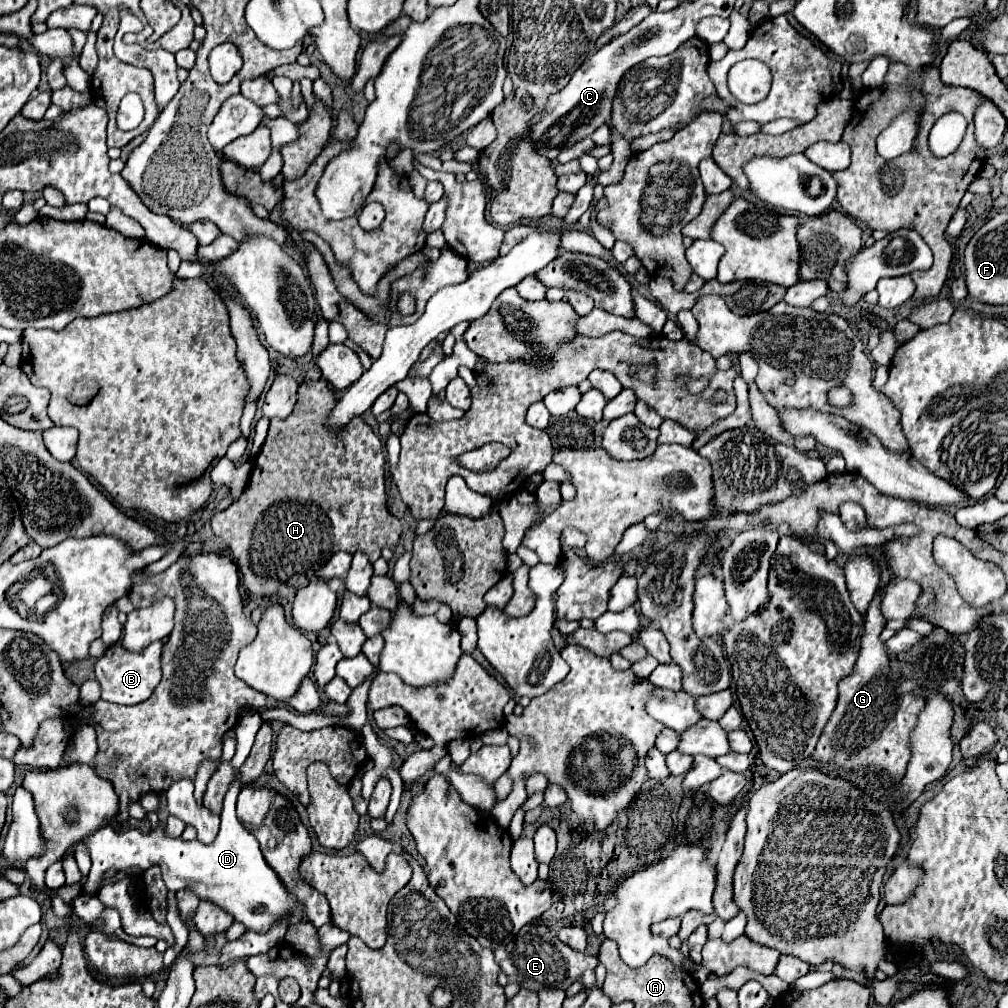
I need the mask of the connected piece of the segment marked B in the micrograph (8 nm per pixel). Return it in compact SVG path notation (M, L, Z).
M161 641L151 643L145 651L139 655L131 655L131 651L125 651L121 643L111 645L105 655L95 663L95 677L101 683L101 699L119 703L119 705L137 705L145 699L151 697L155 687L161 681L161 667L159 667L159 657L161 657Z

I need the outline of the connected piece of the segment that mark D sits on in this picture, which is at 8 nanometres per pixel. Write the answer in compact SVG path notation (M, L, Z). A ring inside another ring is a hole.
M233 783L233 787L225 795L225 805L221 813L221 829L219 835L211 845L203 845L199 841L181 841L165 837L165 823L161 821L157 829L151 833L141 833L139 829L129 831L117 831L111 825L103 825L97 831L83 837L83 845L87 847L93 867L87 875L85 893L97 895L97 889L103 881L103 875L109 869L147 869L151 865L161 865L163 881L171 893L177 893L179 889L193 891L201 901L211 901L219 907L223 907L227 913L233 915L235 921L243 923L249 931L267 933L275 923L283 921L289 925L305 923L305 905L299 903L299 899L281 883L279 875L271 869L271 865L261 855L259 843L253 837L249 829L241 825L241 821L235 815L235 803L237 795L241 791L239 783Z

